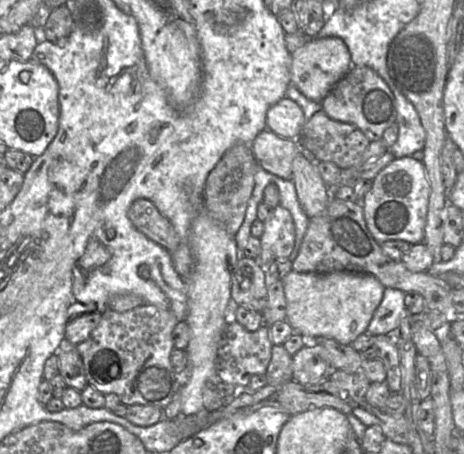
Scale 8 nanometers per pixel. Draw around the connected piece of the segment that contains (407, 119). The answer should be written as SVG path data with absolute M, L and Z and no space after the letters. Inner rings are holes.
M394 93L397 108L398 138L388 148L395 158L411 156L423 149L426 134L419 115L410 101L400 93Z

